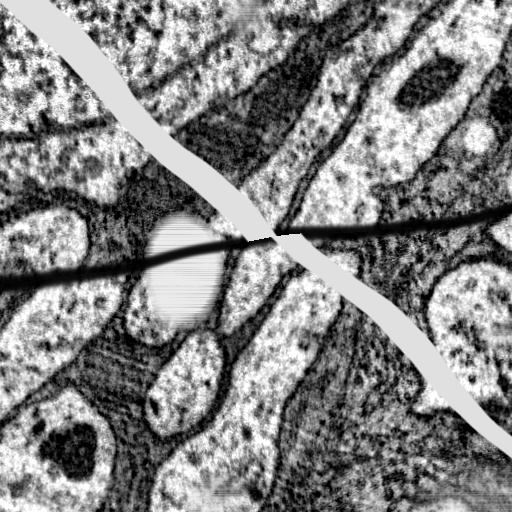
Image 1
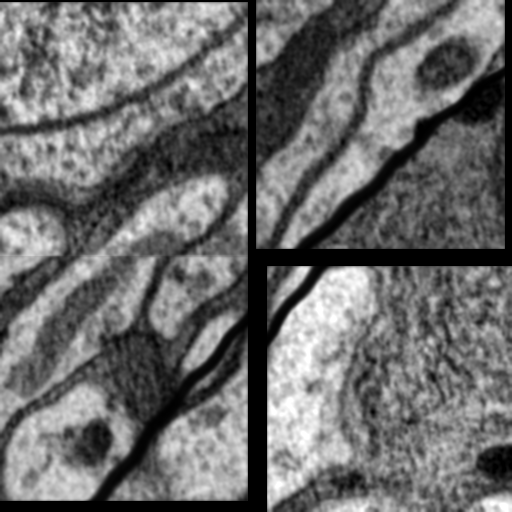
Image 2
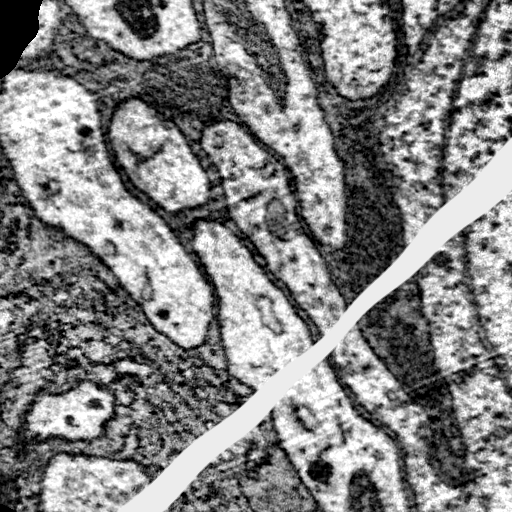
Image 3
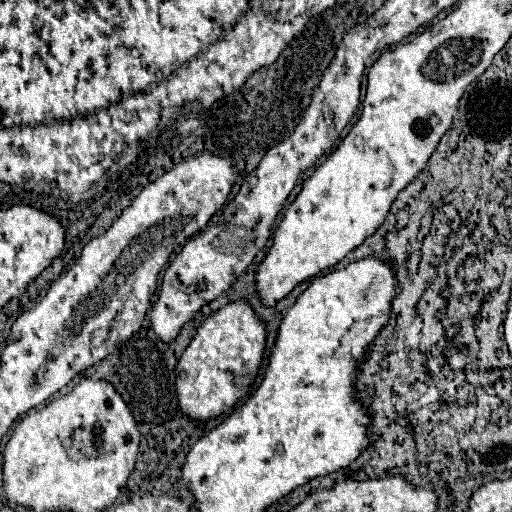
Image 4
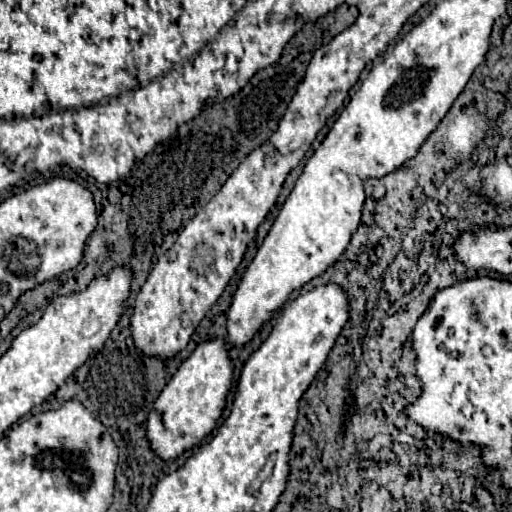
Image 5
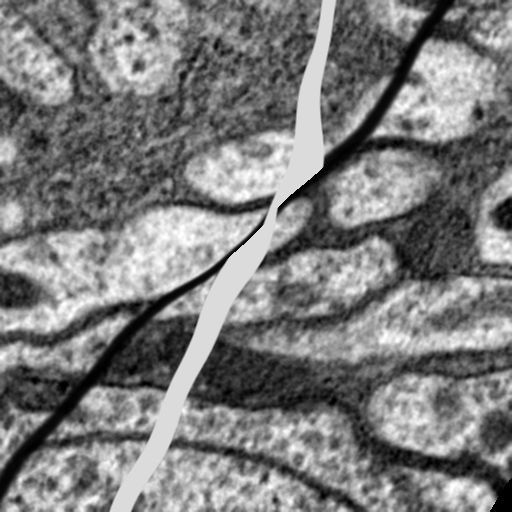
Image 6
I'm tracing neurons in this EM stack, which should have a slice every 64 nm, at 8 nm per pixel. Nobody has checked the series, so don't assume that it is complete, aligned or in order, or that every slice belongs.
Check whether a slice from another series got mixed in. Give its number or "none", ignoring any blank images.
none

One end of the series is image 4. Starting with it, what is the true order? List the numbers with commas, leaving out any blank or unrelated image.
4, 2, 3, 6, 1, 5

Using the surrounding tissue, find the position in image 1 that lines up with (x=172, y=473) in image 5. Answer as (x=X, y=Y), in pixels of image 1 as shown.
(x=165, y=462)

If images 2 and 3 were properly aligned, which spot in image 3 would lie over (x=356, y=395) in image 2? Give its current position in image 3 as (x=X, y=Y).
(x=89, y=286)

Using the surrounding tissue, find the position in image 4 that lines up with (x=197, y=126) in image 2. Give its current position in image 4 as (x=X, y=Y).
(x=199, y=118)

